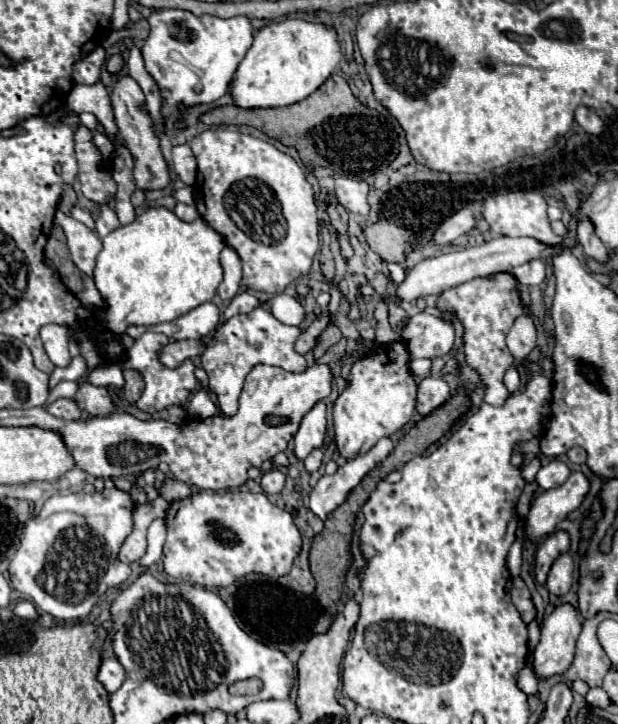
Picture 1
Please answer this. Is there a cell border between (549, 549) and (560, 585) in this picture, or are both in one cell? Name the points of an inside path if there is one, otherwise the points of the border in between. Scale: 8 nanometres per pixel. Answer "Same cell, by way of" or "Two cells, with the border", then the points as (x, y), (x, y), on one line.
Two cells, with the border (545, 585), (547, 583), (548, 573), (550, 572), (550, 569), (552, 568), (554, 561), (562, 553), (569, 552)

